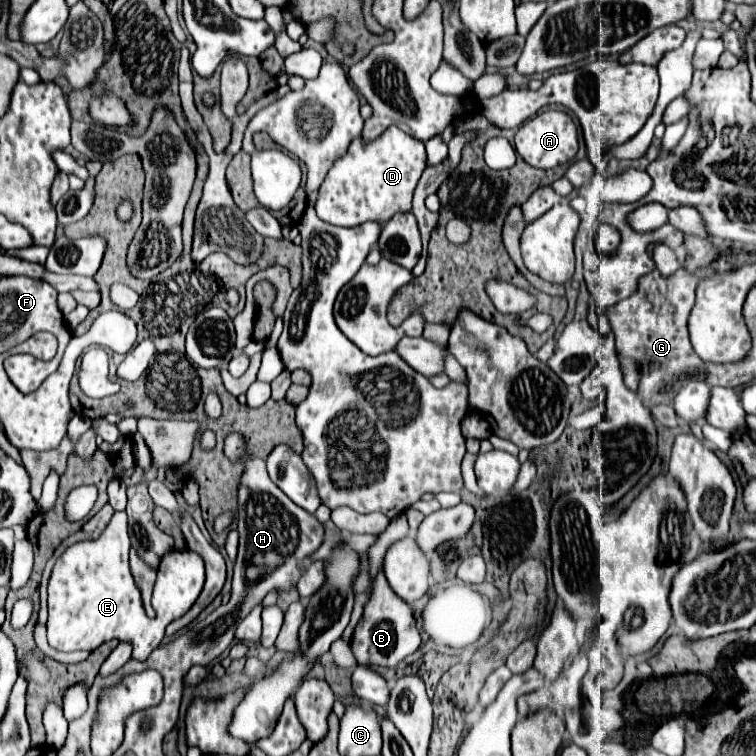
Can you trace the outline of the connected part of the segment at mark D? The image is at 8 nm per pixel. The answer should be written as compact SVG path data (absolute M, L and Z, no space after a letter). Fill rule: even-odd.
M387 127L375 141L363 141L363 137L355 137L349 143L349 149L343 157L339 157L333 167L329 169L325 181L319 187L317 201L315 201L315 211L319 219L325 223L333 223L339 227L357 227L365 221L389 221L391 215L395 213L407 213L411 211L411 199L413 191L419 183L419 177L425 169L425 147L421 141L413 139L411 135L403 133L397 127Z

